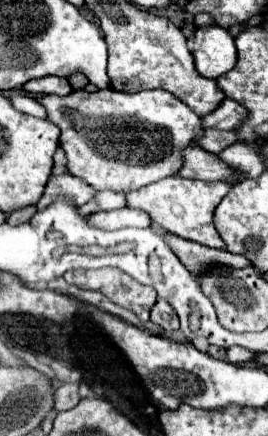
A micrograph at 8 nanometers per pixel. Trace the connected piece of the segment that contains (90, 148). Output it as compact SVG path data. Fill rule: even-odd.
M80 89L66 97L40 95L36 99L62 131L60 147L66 153L68 171L96 189L130 191L174 175L182 165L182 149L192 145L202 131L200 117L162 89L134 95L114 89L96 93Z

